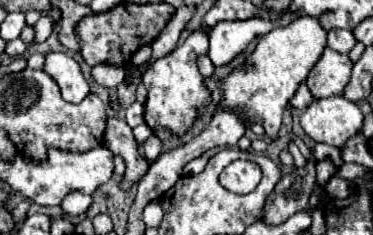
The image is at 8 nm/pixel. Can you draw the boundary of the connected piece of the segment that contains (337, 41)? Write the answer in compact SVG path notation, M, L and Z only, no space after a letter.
M330 30L328 32L328 46L336 52L348 54L356 44L356 38L350 30Z

